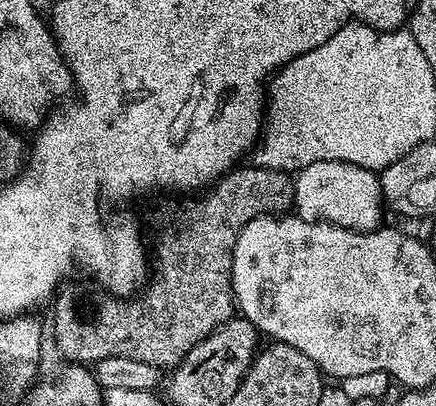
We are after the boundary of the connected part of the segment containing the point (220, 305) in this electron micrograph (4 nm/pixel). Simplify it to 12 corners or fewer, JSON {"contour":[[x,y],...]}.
{"contour":[[237,167],[153,211],[140,302],[65,284],[65,362],[172,371],[232,320],[242,227],[291,210],[277,169]]}

